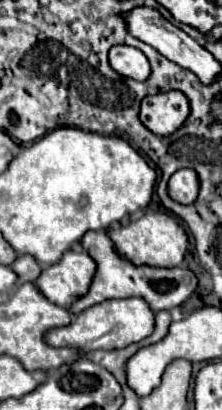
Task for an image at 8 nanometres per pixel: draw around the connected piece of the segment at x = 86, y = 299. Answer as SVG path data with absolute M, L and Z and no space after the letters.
M88 231L84 233L84 237L80 239L82 247L86 249L86 253L96 261L96 275L92 279L92 285L88 289L86 295L82 295L78 301L74 301L68 311L70 315L78 315L80 311L88 309L90 305L102 303L106 299L116 299L116 297L142 297L150 309L162 311L162 309L172 309L182 305L196 289L196 277L190 269L182 269L182 267L172 267L172 269L160 269L160 267L150 267L150 265L132 265L130 261L122 259L110 237L106 235L106 231Z

